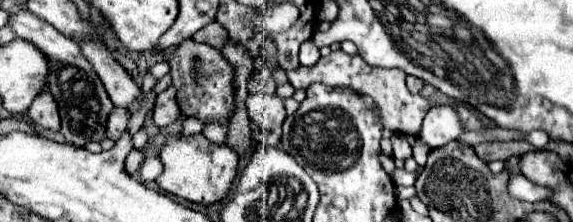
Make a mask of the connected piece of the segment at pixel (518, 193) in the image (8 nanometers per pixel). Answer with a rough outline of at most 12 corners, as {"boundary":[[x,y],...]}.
{"boundary":[[511,175],[509,193],[521,201],[547,201],[553,191]]}

